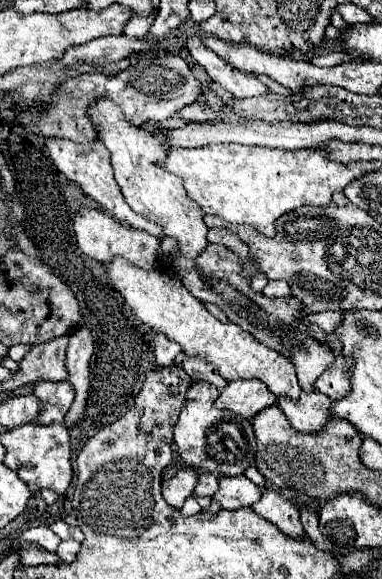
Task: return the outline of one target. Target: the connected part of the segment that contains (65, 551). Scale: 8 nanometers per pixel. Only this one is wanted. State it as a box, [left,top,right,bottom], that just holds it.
[57,539,81,563]

